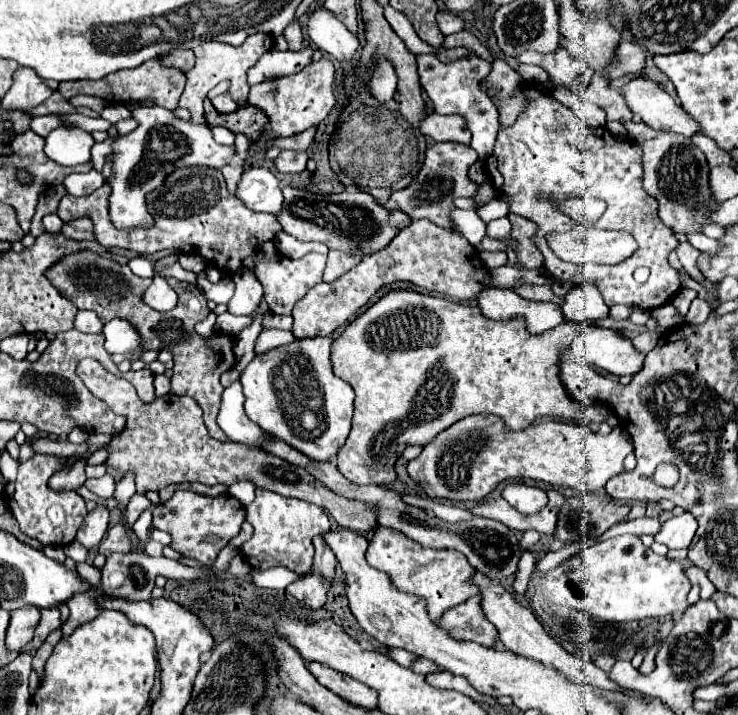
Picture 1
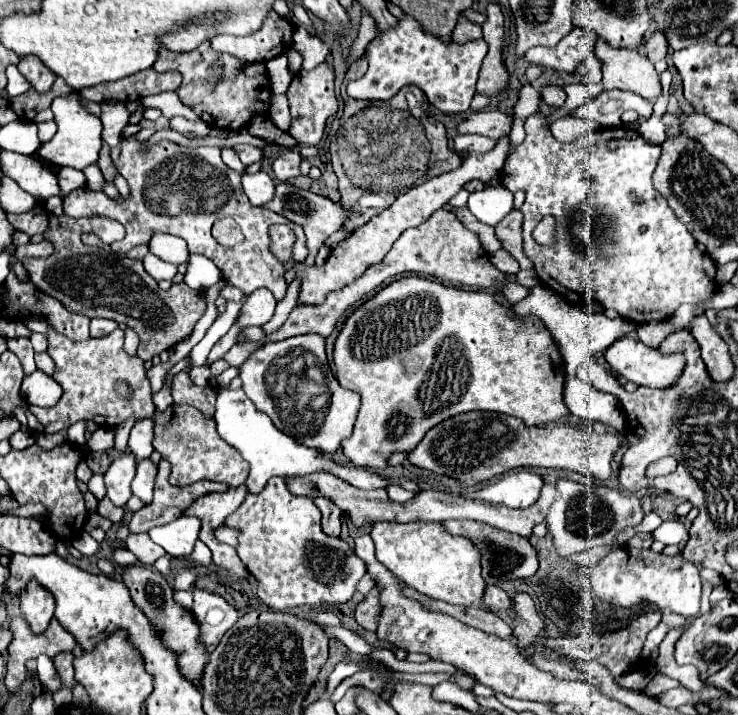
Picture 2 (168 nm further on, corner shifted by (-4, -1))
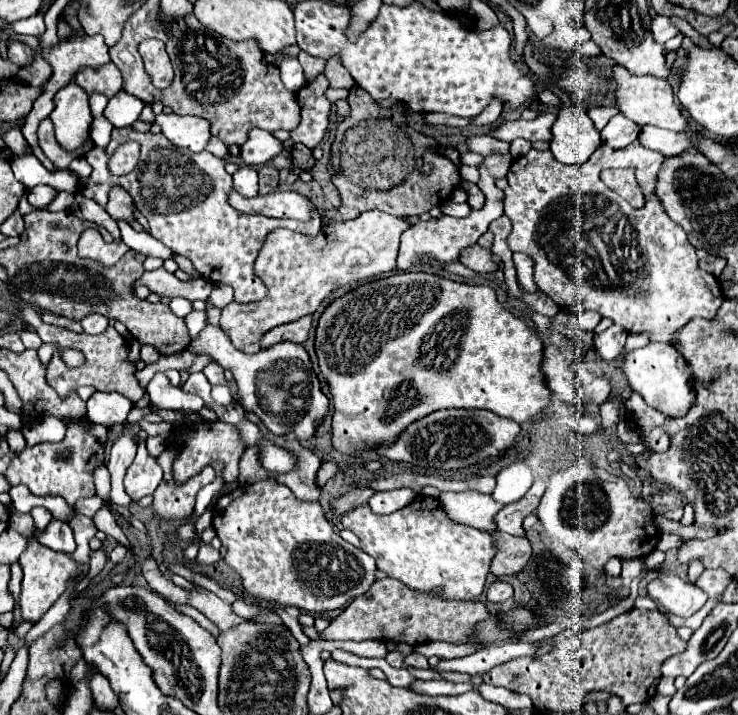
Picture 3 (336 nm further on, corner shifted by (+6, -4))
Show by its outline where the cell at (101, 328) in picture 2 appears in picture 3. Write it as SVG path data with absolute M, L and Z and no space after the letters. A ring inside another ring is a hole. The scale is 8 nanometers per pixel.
M92 314L92 316L86 316L82 322L82 328L86 334L102 334L106 328L108 328L108 320L100 314Z

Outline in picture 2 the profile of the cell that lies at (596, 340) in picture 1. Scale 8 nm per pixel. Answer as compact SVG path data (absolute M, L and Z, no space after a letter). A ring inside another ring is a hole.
M634 337L616 339L616 343L606 349L604 357L606 357L606 361L610 363L610 367L614 369L616 375L622 375L626 381L632 381L636 385L654 387L654 389L672 387L686 367L686 359L680 351L678 353L662 353L658 349L646 347L642 341L638 341Z

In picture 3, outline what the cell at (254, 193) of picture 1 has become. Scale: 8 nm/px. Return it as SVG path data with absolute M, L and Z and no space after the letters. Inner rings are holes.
M242 166L234 176L234 188L238 194L252 198L254 194L258 194L258 172L250 166Z

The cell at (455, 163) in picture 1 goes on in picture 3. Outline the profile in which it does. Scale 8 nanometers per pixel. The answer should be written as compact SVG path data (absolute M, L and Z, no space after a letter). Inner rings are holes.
M470 136L466 140L466 146L468 146L470 152L482 154L482 156L488 156L488 154L504 154L510 148L508 142L500 142L500 140L492 138L492 136Z

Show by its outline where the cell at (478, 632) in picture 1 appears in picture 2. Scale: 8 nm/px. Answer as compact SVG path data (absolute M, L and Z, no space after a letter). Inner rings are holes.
M488 585L484 591L482 603L486 607L492 607L494 611L504 611L510 607L510 597L506 591L502 591L498 585Z

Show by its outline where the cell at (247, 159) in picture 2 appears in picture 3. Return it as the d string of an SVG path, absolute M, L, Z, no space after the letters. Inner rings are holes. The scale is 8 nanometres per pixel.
M254 130L252 136L240 148L240 160L248 166L260 166L272 160L282 150L282 142L276 140L270 132Z

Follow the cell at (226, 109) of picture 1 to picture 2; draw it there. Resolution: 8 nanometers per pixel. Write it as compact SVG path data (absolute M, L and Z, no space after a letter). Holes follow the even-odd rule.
M206 41L188 53L176 53L170 49L160 51L154 63L154 69L180 71L184 77L182 85L176 89L176 95L180 97L180 101L188 105L210 127L224 129L224 131L238 131L246 127L254 115L268 113L272 105L272 91L270 91L268 75L260 73L260 75L248 77L244 73L246 65L248 63L244 63L242 59L234 55L214 51L210 47L210 41Z

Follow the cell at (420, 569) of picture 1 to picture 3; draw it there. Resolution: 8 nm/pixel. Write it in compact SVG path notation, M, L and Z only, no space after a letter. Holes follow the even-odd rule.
M418 496L394 514L374 514L370 506L350 510L342 518L344 528L360 538L360 548L376 560L380 572L422 592L440 590L442 600L470 602L482 594L494 546L488 532L452 522L438 500Z

